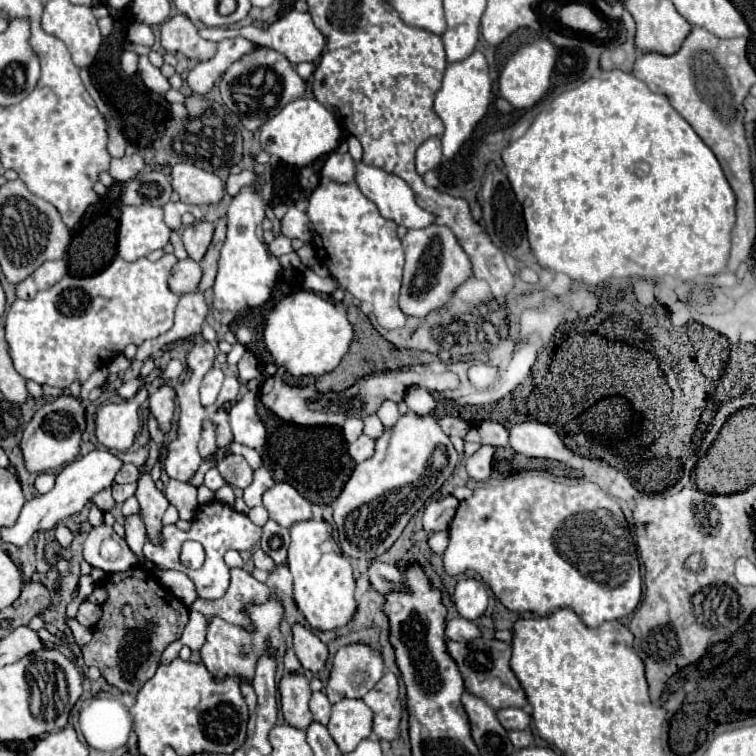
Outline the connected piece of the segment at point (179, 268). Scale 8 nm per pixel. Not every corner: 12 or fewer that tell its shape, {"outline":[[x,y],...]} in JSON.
{"outline":[[179,260],[169,276],[169,288],[181,296],[201,280],[201,266]]}

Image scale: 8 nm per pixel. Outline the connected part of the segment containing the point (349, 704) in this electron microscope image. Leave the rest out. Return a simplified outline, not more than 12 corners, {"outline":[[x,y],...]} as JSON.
{"outline":[[359,698],[333,704],[327,724],[343,754],[371,736],[373,714]]}

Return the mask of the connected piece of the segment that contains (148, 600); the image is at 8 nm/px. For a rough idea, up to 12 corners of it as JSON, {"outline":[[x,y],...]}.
{"outline":[[141,566],[109,574],[93,640],[109,684],[137,694],[189,612]]}

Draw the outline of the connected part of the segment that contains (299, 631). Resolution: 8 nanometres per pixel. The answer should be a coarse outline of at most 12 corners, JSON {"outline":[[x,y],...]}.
{"outline":[[293,624],[293,650],[313,674],[325,666],[327,646],[303,624]]}

